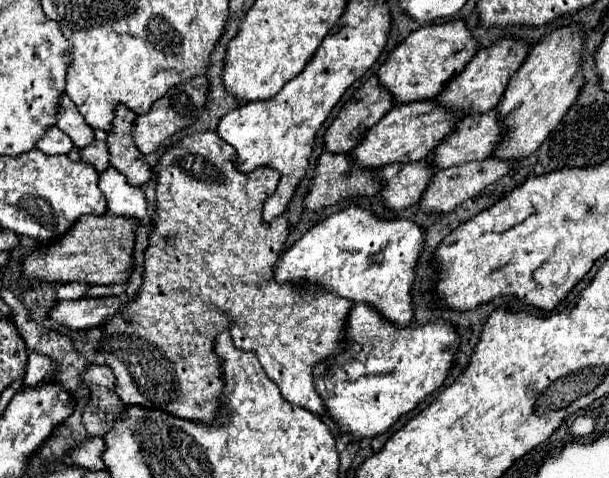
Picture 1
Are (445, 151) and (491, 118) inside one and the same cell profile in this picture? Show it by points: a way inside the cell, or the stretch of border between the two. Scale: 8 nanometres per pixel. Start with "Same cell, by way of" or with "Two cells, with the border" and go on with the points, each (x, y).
Same cell, by way of (454, 153)

